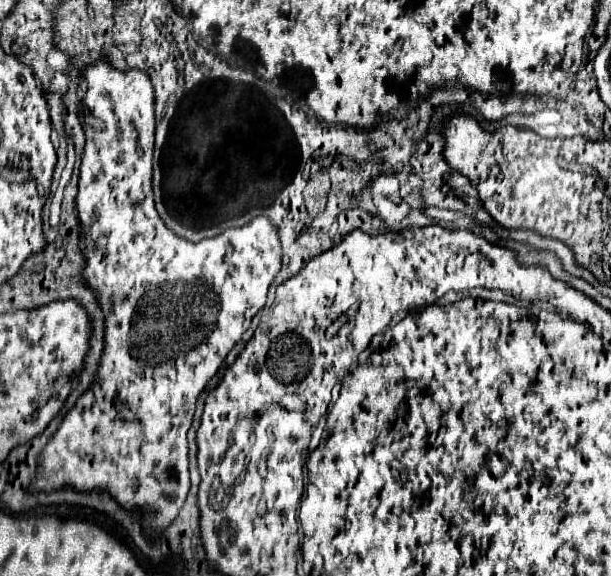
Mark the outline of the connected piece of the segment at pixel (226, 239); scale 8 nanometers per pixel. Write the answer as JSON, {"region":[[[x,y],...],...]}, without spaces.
{"region":[[[97,62],[95,66],[87,68],[83,72],[83,78],[87,82],[87,94],[83,98],[83,128],[87,136],[85,144],[85,154],[81,162],[81,176],[79,176],[79,194],[77,194],[77,210],[79,210],[79,220],[83,226],[83,254],[87,258],[87,270],[85,278],[89,286],[97,292],[99,304],[105,312],[105,350],[101,358],[101,368],[99,368],[99,378],[95,384],[79,398],[79,402],[67,412],[63,424],[55,432],[53,440],[49,446],[43,450],[43,474],[39,474],[31,490],[59,490],[63,486],[73,486],[77,490],[93,490],[93,488],[107,488],[111,496],[117,498],[117,502],[125,508],[141,508],[147,518],[143,522],[143,528],[147,534],[155,536],[163,528],[171,524],[171,520],[179,514],[191,482],[189,482],[189,448],[187,448],[187,432],[193,424],[195,408],[197,408],[197,396],[201,394],[201,388],[207,386],[207,382],[217,374],[221,364],[225,362],[227,354],[231,348],[241,342],[241,336],[245,330],[251,326],[251,318],[265,306],[267,300],[267,288],[275,280],[275,276],[281,270],[281,242],[277,228],[269,222],[269,218],[259,216],[247,222],[241,228],[231,228],[225,230],[223,234],[211,238],[211,240],[201,240],[201,242],[189,242],[185,238],[175,236],[159,218],[155,204],[153,204],[153,190],[151,190],[151,176],[153,176],[153,142],[155,142],[155,96],[153,96],[153,86],[149,82],[149,76],[141,70],[129,70],[129,72],[119,72],[109,68],[105,62]]]}

